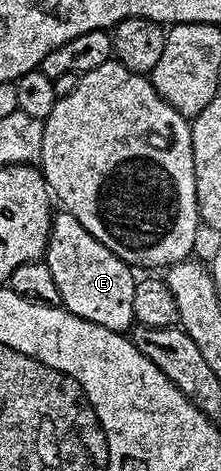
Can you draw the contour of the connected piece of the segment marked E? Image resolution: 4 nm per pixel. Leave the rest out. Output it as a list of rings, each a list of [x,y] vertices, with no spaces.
[[[65,209],[53,216],[44,262],[52,273],[52,281],[56,281],[56,289],[60,289],[62,306],[67,311],[96,325],[104,325],[104,329],[123,333],[131,330],[135,272],[129,263],[100,245],[100,241],[96,241],[96,237],[92,237],[92,233],[88,233],[88,229],[84,229],[84,225],[80,225],[80,221]]]

